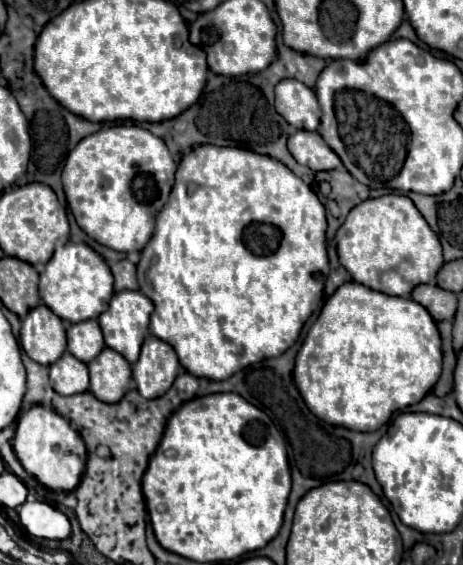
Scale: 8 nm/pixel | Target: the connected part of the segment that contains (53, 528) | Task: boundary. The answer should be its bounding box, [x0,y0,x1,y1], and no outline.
[18,500,70,540]

